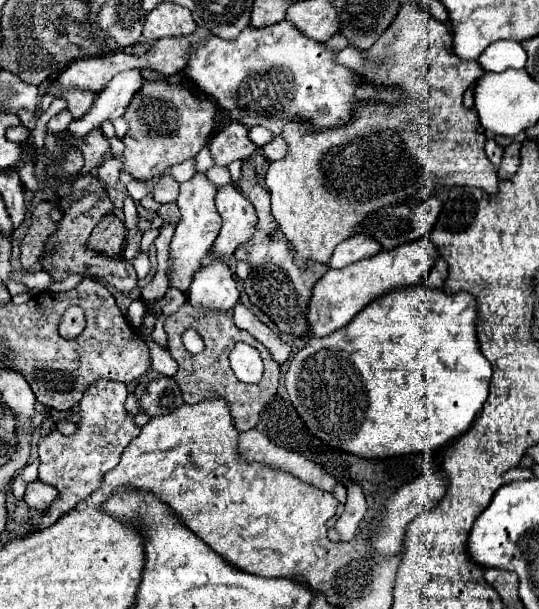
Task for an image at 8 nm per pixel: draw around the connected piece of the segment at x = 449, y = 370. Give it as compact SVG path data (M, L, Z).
M422 284L412 286L412 288L398 288L372 304L368 304L356 318L352 318L344 328L324 336L324 338L310 338L308 344L296 352L296 356L290 362L290 368L284 376L284 386L288 390L290 402L296 408L298 416L304 420L306 428L310 434L320 438L326 446L338 450L338 452L348 452L366 460L378 460L378 458L390 458L390 456L402 456L407 454L422 453L431 455L440 446L448 444L450 440L462 436L470 424L474 422L476 414L480 412L486 396L488 396L488 386L492 378L492 368L488 360L484 360L478 340L476 340L476 300L468 296L468 292L460 294L444 294L442 290L428 290Z

